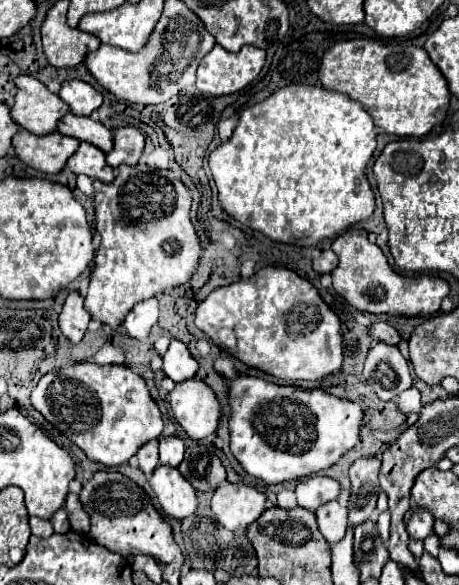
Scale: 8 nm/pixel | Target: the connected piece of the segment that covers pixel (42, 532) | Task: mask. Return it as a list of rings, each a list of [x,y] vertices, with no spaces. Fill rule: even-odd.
[[[29,517],[29,525],[31,525],[31,533],[35,537],[51,537],[53,535],[53,527],[49,521],[39,519],[39,517]]]

